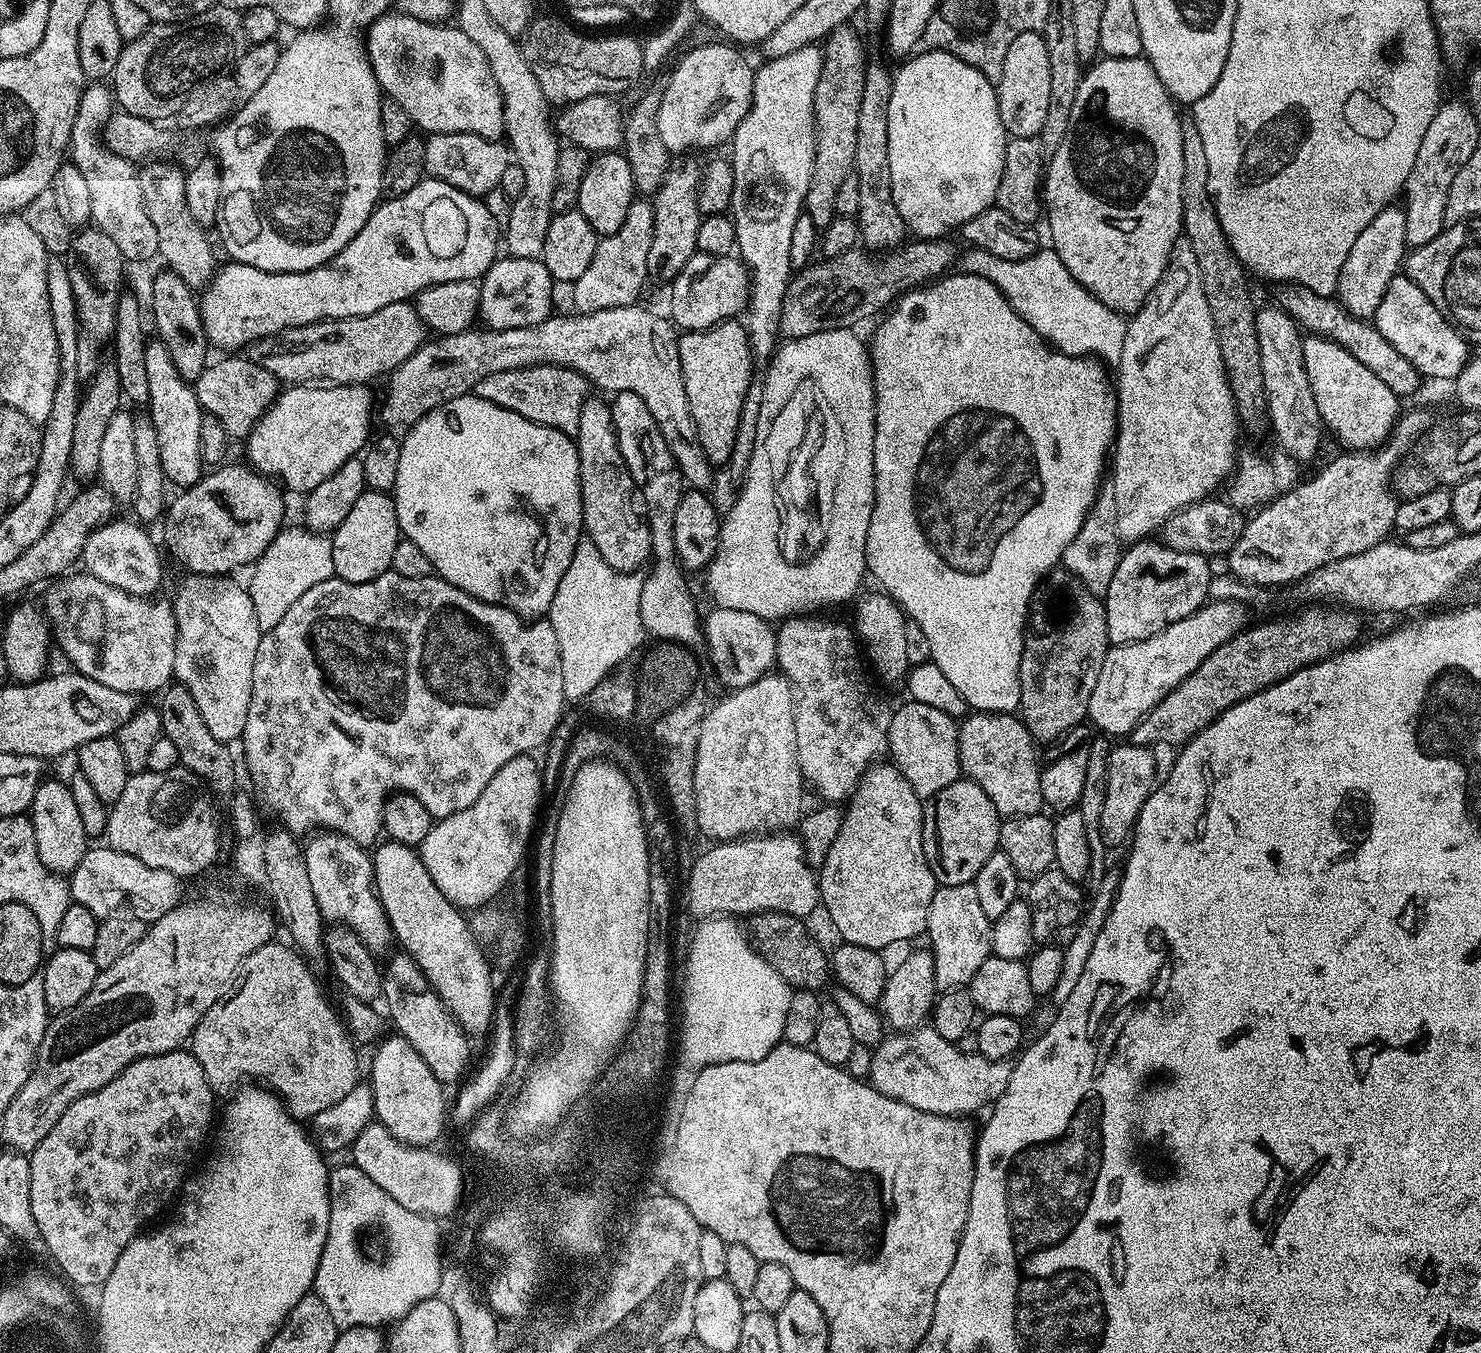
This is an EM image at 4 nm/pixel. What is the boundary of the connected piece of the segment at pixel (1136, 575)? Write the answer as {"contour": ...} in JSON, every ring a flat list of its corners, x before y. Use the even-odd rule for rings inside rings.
{"contour":[[1149,538,1133,543,1132,548,1120,557,1120,565,1114,572,1110,586,1103,594,1104,613,1106,614,1106,626,1108,627,1109,645,1133,644,1135,640,1150,638,1166,626,1194,614,1203,608,1209,599,1208,587,1212,584,1212,568,1209,557,1199,556,1193,552,1179,552,1169,548,1163,542,1157,542]]}

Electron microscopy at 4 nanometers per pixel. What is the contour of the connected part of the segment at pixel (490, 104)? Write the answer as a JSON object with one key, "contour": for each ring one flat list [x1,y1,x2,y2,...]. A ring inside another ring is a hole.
{"contour":[[388,10,366,29,364,51,368,54,381,93,398,102,421,133,461,132,478,134,487,140,500,140,504,136,502,94,498,82,494,82,494,74,490,74,490,62,486,62,486,54,482,54,482,50,478,50,460,28,448,22,419,20,399,10]]}

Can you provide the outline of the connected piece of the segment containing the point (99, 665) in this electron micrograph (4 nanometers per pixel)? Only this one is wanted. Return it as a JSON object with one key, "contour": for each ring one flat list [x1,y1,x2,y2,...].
{"contour":[[81,574,65,575,51,585,48,597,42,603,43,611,50,621,54,640,60,643,64,656,71,667,81,676,88,676,110,690,122,690,133,694,155,692,168,688,173,679,174,646,176,645,176,615,167,599,156,600,147,596,131,596,98,578]]}

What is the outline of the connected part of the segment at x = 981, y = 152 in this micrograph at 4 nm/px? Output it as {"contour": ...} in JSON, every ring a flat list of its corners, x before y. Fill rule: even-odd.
{"contour":[[924,50,911,58,905,59,900,69,892,77,892,93,889,102,889,130,890,130,890,186,892,187,892,201,898,206,898,214,902,214,904,227,913,237,934,240,949,235,948,231,959,230,974,214,982,214,982,210,993,207,998,194,998,182,1002,182,1002,166,1006,158,1006,146,1009,137,1002,126,1002,118,998,114,996,90,993,84,974,66,962,62,954,54]]}

